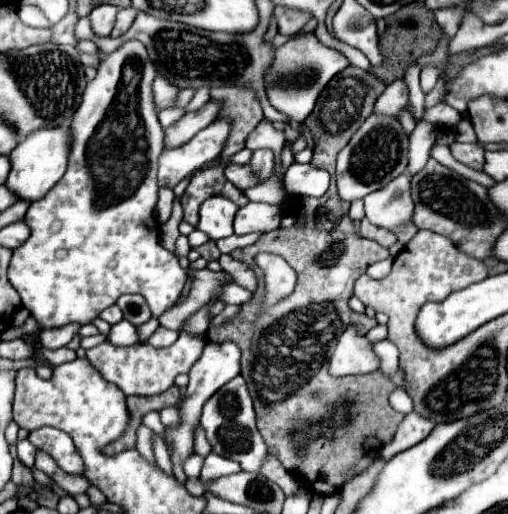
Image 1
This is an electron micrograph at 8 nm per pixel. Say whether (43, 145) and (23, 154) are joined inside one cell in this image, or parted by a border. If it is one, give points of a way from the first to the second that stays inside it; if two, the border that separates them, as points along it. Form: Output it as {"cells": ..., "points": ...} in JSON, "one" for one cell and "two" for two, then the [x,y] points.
{"cells":"one","points":[[33,150]]}

